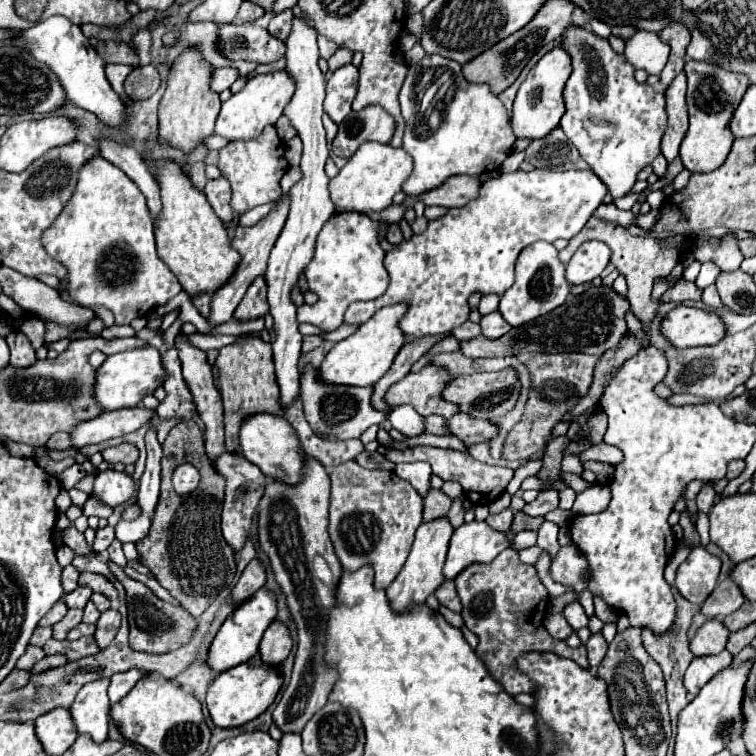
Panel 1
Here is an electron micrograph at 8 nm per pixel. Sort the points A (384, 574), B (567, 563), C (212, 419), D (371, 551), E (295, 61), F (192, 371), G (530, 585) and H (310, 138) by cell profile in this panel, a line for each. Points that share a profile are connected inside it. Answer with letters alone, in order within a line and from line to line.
A D
B
C F
E H
G

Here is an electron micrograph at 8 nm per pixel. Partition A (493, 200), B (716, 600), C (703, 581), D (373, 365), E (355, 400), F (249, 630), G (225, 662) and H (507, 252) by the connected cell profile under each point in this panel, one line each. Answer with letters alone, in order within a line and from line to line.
A H
B
C
D
E
F G

